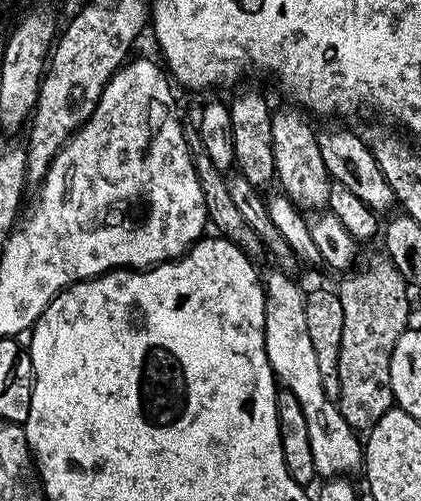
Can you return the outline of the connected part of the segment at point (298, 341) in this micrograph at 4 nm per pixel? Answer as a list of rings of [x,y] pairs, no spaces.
[[[274,270],[264,277],[265,285],[265,349],[273,375],[281,388],[295,394],[299,407],[303,410],[307,431],[311,438],[311,454],[315,458],[318,477],[340,477],[353,474],[363,464],[363,440],[343,418],[337,409],[337,401],[327,398],[323,390],[323,378],[319,375],[319,361],[311,346],[311,334],[307,334],[307,314],[305,313],[306,293],[292,279],[292,275]]]

